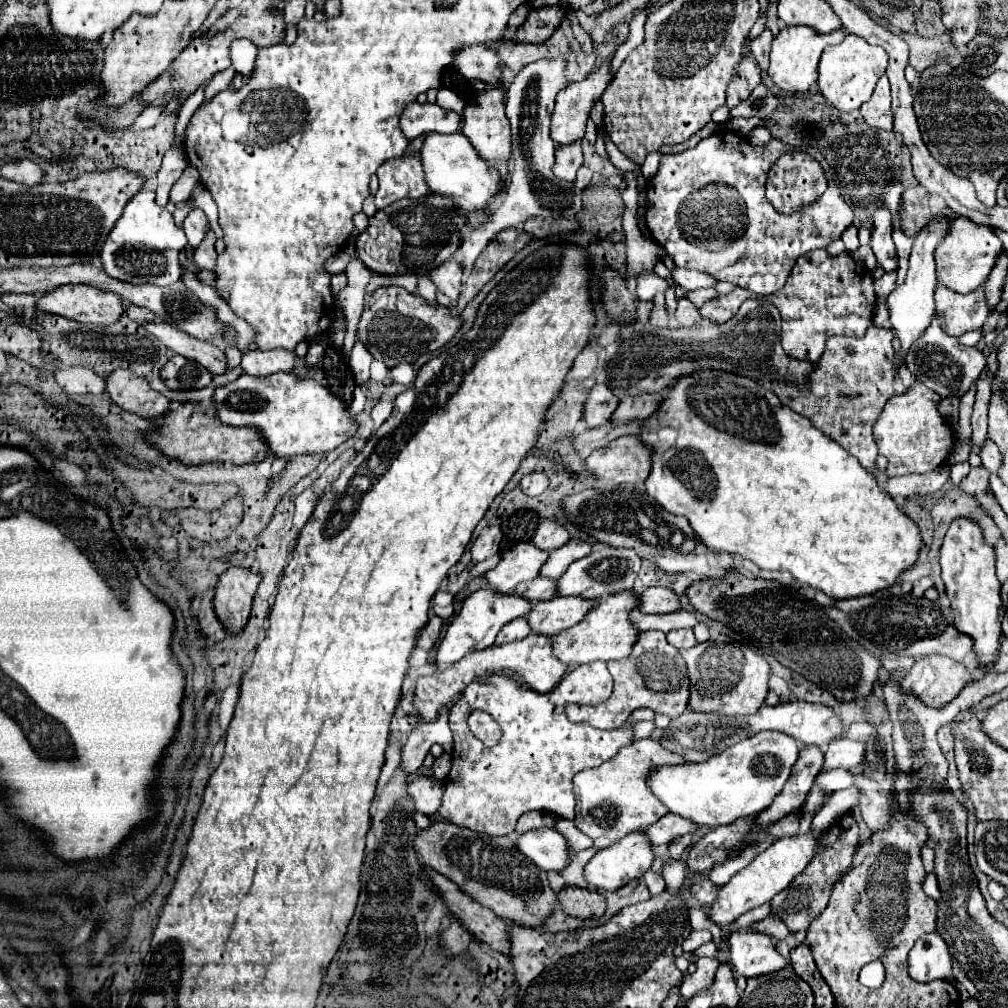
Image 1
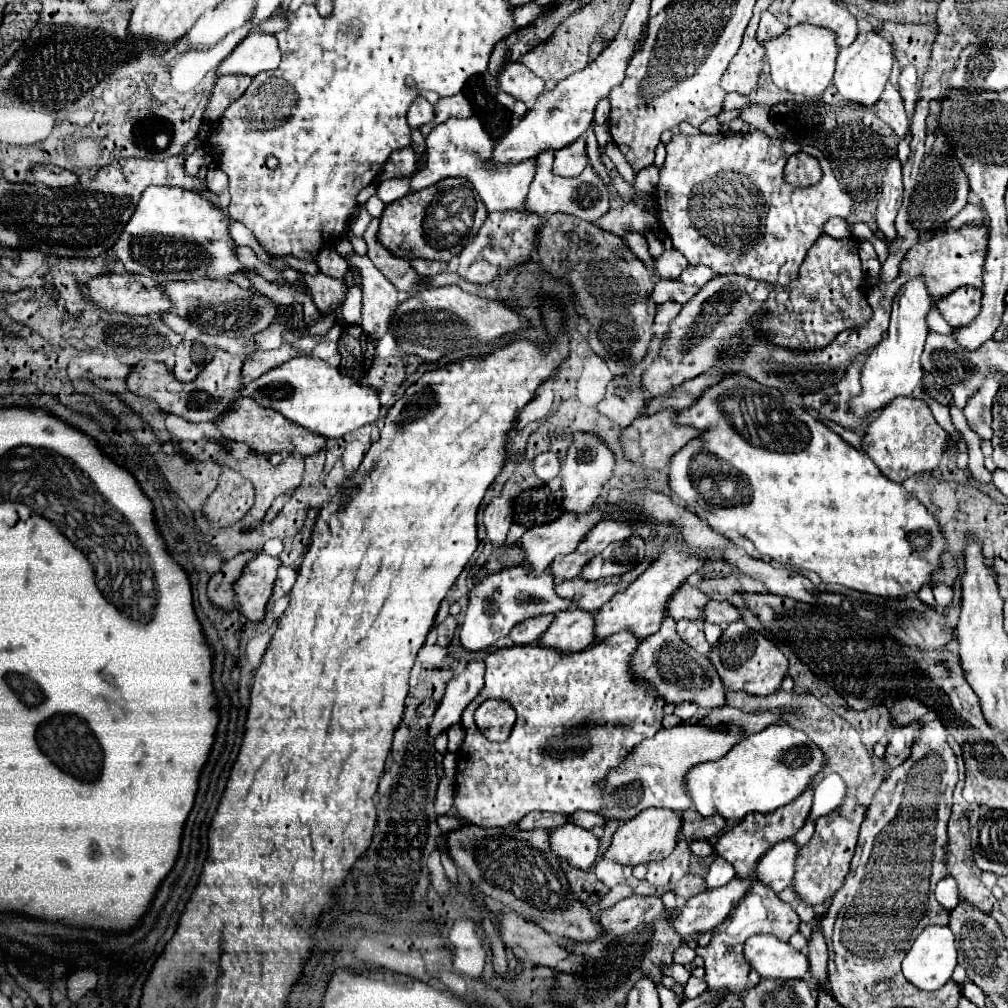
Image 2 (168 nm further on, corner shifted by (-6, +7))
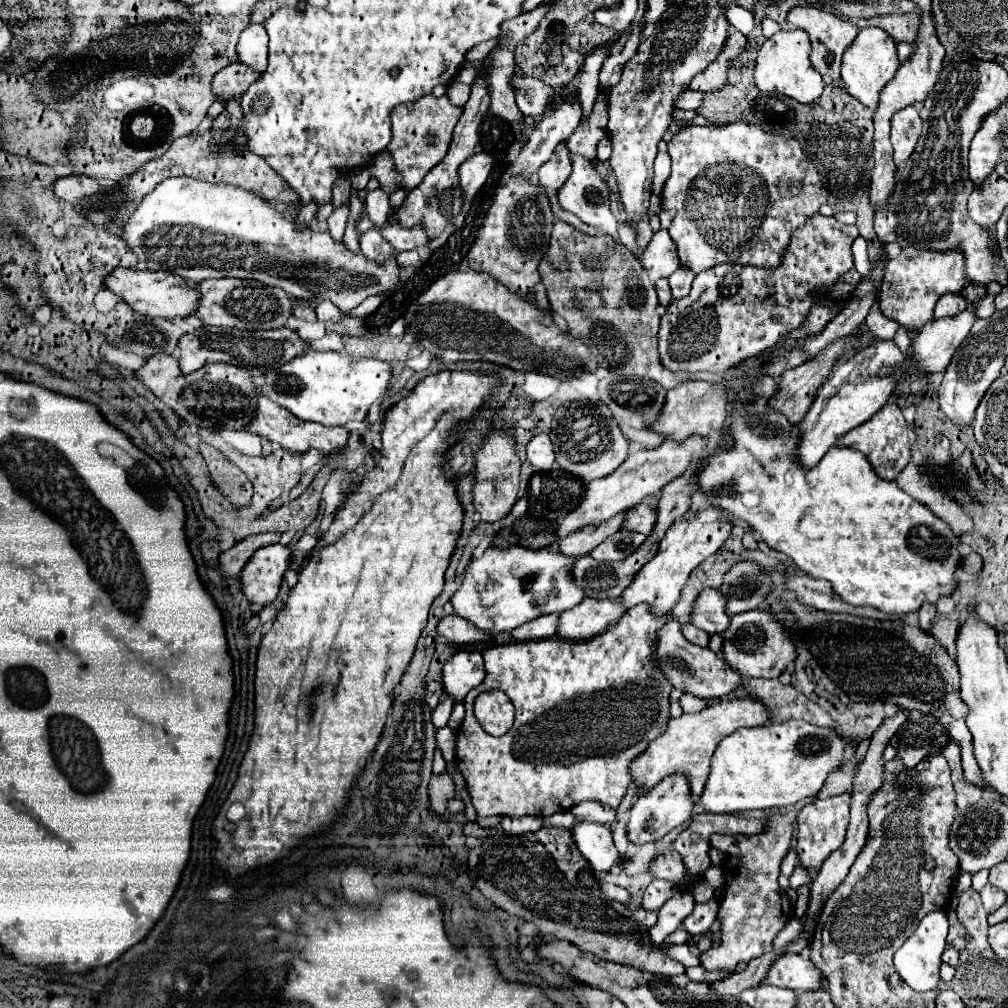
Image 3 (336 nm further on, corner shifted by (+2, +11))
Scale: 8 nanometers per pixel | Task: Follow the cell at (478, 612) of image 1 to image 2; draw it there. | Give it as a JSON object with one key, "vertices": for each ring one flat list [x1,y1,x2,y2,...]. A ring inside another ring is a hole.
{"vertices":[[521,566,501,570,497,574,487,576,483,582,479,582,471,594,469,594,469,606,465,610,463,626,459,630,461,646,465,650,477,652,491,648,501,636,507,636,509,630,519,624,525,618,537,616,537,614,555,614,569,608,569,600,559,598,553,590,555,580,551,574,541,576,527,576,527,570],[503,574,509,574,509,580,503,580]]}

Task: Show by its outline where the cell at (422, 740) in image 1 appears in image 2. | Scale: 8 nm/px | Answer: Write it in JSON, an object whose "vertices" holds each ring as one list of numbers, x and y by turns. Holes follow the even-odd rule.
{"vertices":[[469,662,461,674,449,680,445,696,437,706,433,720,429,724,429,736,437,738,449,726,459,722,463,708,473,700,473,696,479,694,483,686,483,674,485,674,483,662]]}

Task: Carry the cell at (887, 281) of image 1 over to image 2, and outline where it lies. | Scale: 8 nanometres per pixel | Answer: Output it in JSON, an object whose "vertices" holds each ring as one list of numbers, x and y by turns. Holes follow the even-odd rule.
{"vertices":[[967,204,953,220,949,220,947,228,959,228,963,224,983,224,983,214,979,210,979,204]]}

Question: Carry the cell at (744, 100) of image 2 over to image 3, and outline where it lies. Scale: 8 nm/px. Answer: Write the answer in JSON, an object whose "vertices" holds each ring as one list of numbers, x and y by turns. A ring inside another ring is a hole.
{"vertices":[[689,90,677,98,677,106,683,110,697,110,701,104,701,98,703,98,703,94]]}

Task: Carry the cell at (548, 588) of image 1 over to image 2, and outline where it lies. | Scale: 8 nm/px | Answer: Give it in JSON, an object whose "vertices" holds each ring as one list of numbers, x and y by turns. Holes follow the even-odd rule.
{"vertices":[[571,552,567,556,557,556,557,560,553,560,553,564,549,566,549,574,555,580,571,580,581,574,581,568,589,560,591,560,589,554,577,554,577,552]]}

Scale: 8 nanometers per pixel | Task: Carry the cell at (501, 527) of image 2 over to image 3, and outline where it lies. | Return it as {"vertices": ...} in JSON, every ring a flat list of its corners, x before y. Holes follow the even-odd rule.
{"vertices":[[495,430,485,438,483,450,475,454,475,486,473,486,473,506,475,512,481,516,483,522,497,522,503,516,507,516,517,500,519,492,519,470,521,470,521,460,515,454,515,438,507,430]]}

